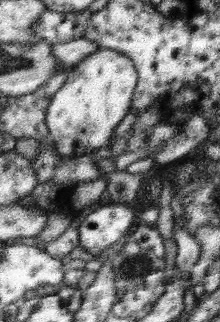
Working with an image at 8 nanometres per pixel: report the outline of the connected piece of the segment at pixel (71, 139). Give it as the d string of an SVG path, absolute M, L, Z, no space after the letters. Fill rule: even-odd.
M101 49L68 71L63 86L52 96L45 119L49 139L62 156L82 156L86 151L108 145L115 127L130 109L136 85L135 64L127 55Z

